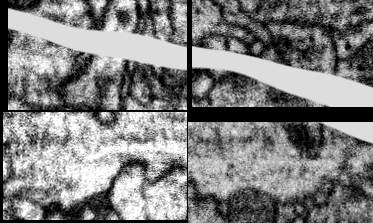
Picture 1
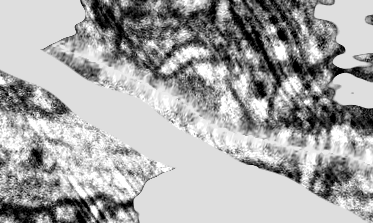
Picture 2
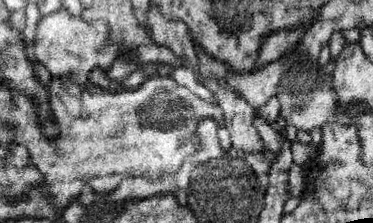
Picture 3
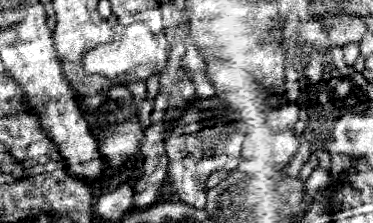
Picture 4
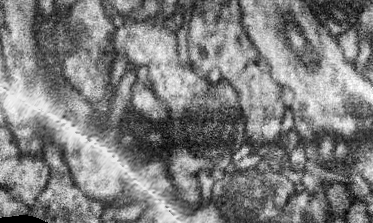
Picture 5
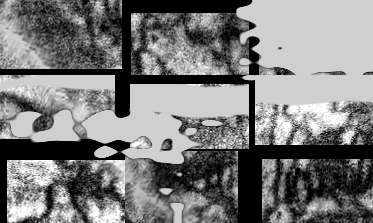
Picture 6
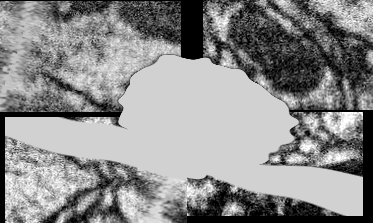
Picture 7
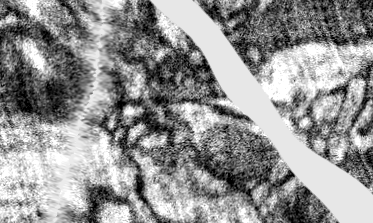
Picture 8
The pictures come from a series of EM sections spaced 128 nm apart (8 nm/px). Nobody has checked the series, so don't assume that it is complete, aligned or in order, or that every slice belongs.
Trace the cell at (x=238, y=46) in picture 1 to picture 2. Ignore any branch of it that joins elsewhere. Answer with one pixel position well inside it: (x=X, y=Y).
(x=188, y=52)

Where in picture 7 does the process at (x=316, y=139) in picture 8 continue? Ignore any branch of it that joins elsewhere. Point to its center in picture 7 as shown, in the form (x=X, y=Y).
(x=308, y=146)

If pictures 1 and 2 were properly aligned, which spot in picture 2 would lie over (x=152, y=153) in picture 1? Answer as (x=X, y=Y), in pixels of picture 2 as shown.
(x=132, y=165)

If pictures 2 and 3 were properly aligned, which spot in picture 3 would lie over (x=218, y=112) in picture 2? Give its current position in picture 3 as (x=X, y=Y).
(x=200, y=113)

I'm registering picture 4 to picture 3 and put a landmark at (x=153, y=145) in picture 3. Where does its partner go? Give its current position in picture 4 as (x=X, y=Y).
(x=174, y=152)

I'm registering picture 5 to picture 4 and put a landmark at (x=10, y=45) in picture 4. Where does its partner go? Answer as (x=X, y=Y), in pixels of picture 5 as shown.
(x=4, y=35)

